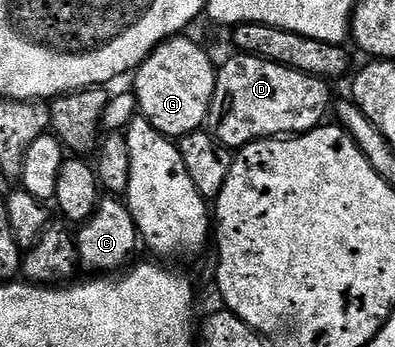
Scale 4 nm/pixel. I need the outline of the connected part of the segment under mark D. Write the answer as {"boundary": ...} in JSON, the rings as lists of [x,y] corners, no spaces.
{"boundary":[[[248,53],[234,56],[218,66],[215,94],[207,116],[209,132],[222,145],[238,151],[250,141],[307,133],[324,124],[323,116],[329,113],[332,104],[324,78],[266,61],[264,57],[251,57]]]}

